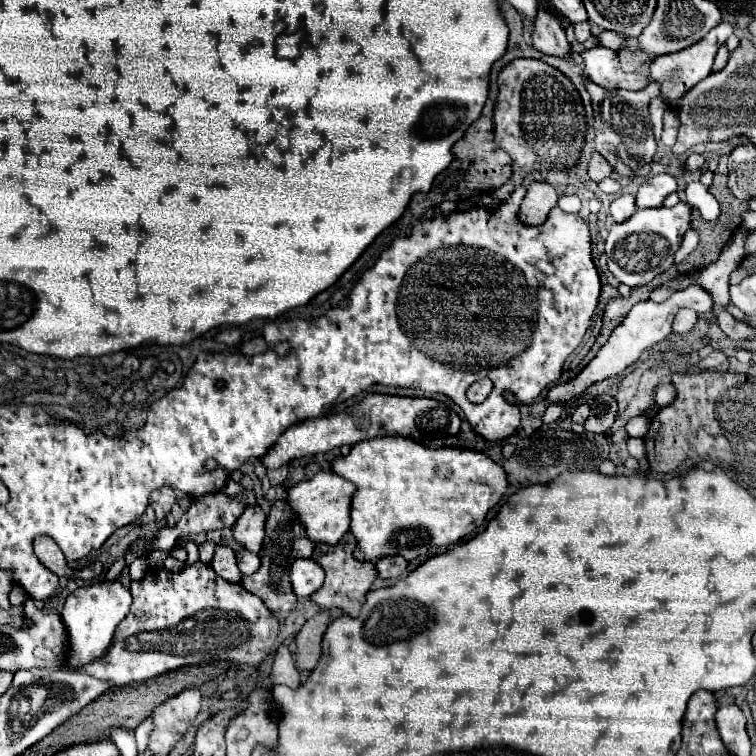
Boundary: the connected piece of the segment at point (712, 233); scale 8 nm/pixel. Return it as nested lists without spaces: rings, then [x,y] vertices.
[[[715,172],[713,176],[713,184],[709,186],[709,192],[717,198],[719,206],[721,206],[721,214],[717,220],[703,220],[699,210],[693,210],[691,214],[691,228],[699,232],[701,242],[697,246],[697,250],[681,264],[675,266],[675,274],[693,274],[697,270],[707,268],[709,264],[713,264],[719,258],[719,252],[723,250],[723,246],[729,240],[729,230],[735,230],[735,210],[737,204],[741,204],[741,200],[737,200],[729,188],[727,188],[727,174],[719,174]]]

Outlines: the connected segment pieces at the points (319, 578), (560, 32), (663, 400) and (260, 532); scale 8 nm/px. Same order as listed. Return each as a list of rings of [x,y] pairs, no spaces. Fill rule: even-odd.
[[[297,558],[289,572],[293,592],[303,598],[317,592],[323,584],[323,578],[325,578],[325,572],[313,558]]]
[[[545,8],[537,10],[535,28],[533,28],[533,46],[551,56],[569,58],[569,42],[559,20]]]
[[[657,384],[653,388],[653,404],[657,408],[665,408],[675,400],[675,388],[673,384]]]
[[[247,506],[245,512],[237,518],[237,524],[233,526],[233,538],[249,552],[259,554],[261,542],[265,536],[265,514],[263,510],[255,506]]]

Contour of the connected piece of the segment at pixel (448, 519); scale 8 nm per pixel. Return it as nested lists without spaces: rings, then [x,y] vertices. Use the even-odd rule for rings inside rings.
[[[383,436],[355,444],[347,456],[331,460],[331,470],[357,486],[351,498],[351,526],[349,532],[357,538],[357,560],[377,562],[385,556],[403,556],[409,564],[431,558],[439,548],[453,546],[473,530],[477,530],[487,512],[503,498],[507,476],[503,466],[493,462],[487,454],[465,448],[429,448],[403,436]]]

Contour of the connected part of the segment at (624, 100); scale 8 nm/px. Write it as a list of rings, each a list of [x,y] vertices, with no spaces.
[[[587,80],[587,90],[593,100],[595,108],[595,150],[613,166],[615,172],[621,176],[643,176],[651,170],[651,158],[657,150],[651,118],[649,118],[649,104],[653,98],[659,98],[659,86],[655,80],[639,92],[629,90],[607,90]]]

